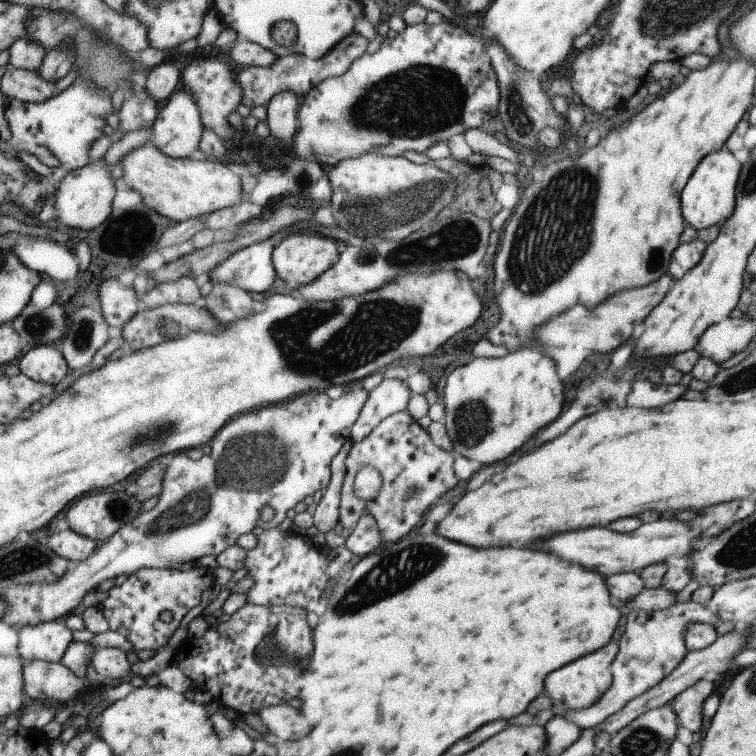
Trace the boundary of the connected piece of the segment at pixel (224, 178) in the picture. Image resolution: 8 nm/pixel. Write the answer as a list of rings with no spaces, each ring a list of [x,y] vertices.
[[[148,142],[132,150],[122,160],[122,168],[124,168],[126,184],[142,194],[144,206],[178,223],[198,217],[205,218],[214,211],[238,206],[242,202],[240,177],[235,175],[231,165],[223,160],[213,162],[170,158]]]

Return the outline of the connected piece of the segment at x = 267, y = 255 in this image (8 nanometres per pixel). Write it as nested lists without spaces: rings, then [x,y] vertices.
[[[273,239],[244,247],[209,273],[212,284],[230,284],[247,293],[266,292],[272,287],[276,271],[272,262]]]

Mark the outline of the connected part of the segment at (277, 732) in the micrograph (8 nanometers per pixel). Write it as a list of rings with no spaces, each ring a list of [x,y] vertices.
[[[288,705],[266,706],[259,712],[266,730],[284,742],[304,738],[304,734],[309,734],[308,730],[312,726],[308,718],[298,714],[298,709]]]

